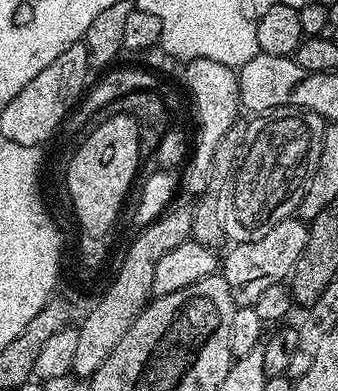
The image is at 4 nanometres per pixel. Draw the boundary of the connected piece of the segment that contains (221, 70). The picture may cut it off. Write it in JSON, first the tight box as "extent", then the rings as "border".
{"extent":[178,59,241,197],"border":[[[189,59],[184,64],[183,83],[192,98],[192,111],[200,124],[196,127],[196,144],[192,147],[192,156],[189,157],[184,172],[179,172],[178,187],[181,192],[184,190],[186,194],[192,195],[191,197],[199,197],[212,184],[214,153],[222,142],[222,136],[226,134],[226,129],[230,129],[230,125],[238,122],[239,115],[236,114],[241,114],[240,81],[233,68],[218,61]]]}

